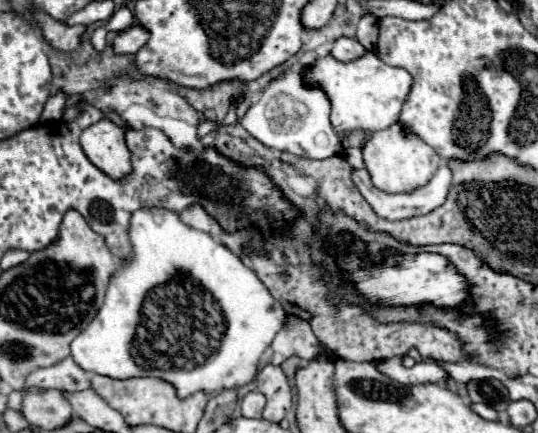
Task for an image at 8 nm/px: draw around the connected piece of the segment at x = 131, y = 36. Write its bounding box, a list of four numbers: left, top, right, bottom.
[114,25,150,55]

